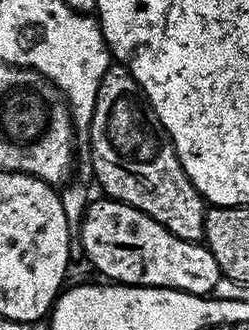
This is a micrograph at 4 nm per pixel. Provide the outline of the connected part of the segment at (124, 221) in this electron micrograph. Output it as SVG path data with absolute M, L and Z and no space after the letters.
M100 197L100 200L90 202L87 214L78 228L80 228L80 243L84 246L84 255L92 262L93 269L98 274L105 275L100 277L117 285L169 287L175 291L208 297L215 292L218 281L222 278L218 269L218 261L214 261L214 253L210 253L203 242L191 243L182 237L174 237L174 233L158 225L158 221L154 221L146 213L120 203L116 199Z

